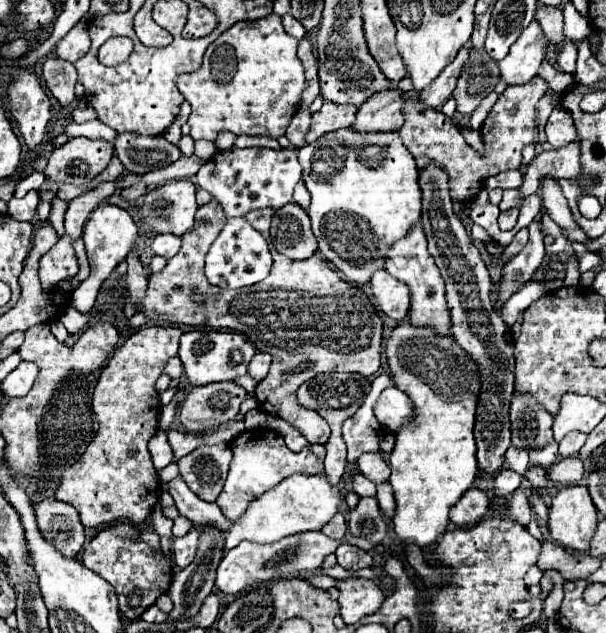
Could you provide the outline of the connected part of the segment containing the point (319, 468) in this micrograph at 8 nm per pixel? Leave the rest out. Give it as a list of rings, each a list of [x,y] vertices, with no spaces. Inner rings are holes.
[[[252,429],[252,431],[244,431],[240,433],[232,443],[232,461],[230,461],[230,471],[224,483],[224,489],[218,497],[218,507],[224,511],[224,515],[228,519],[238,519],[244,509],[248,507],[248,503],[262,495],[264,491],[268,491],[270,487],[278,485],[282,479],[294,475],[294,473],[302,473],[302,475],[316,475],[324,471],[322,461],[314,455],[312,447],[304,447],[300,453],[292,453],[282,435],[278,435],[272,429]]]

